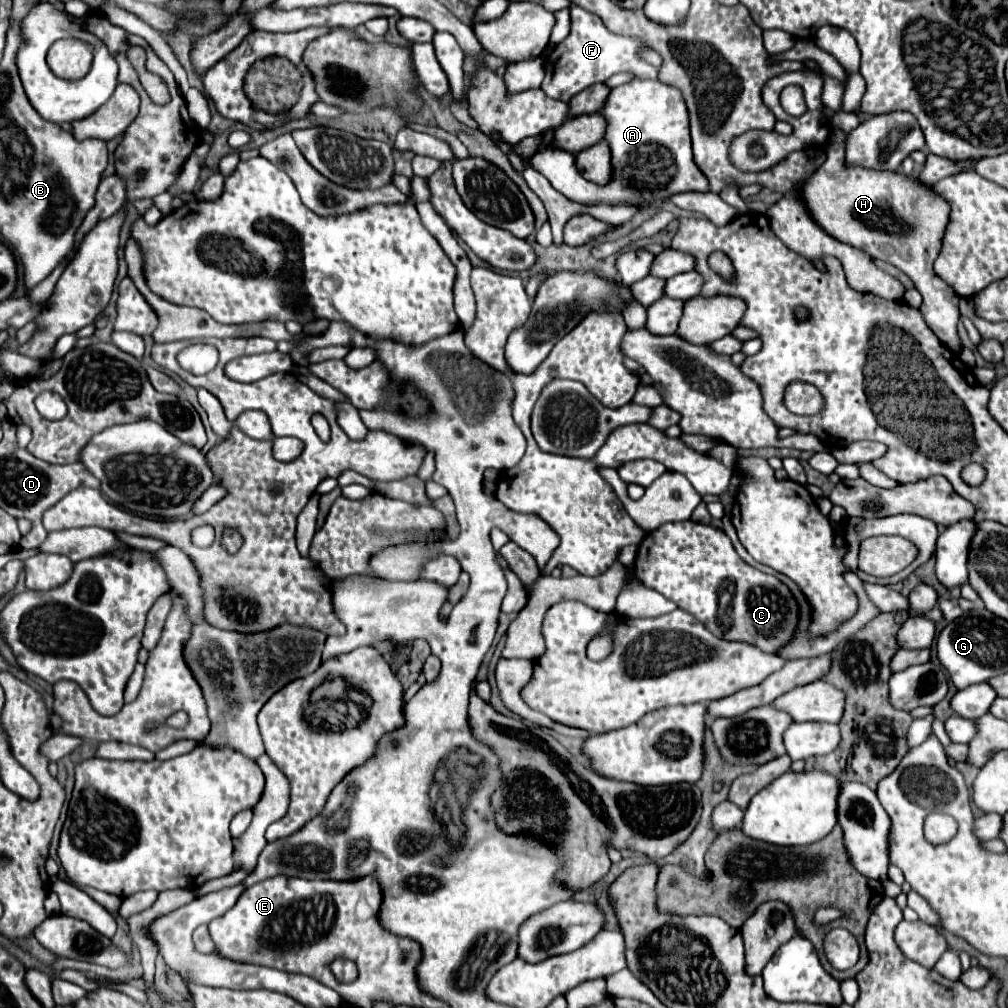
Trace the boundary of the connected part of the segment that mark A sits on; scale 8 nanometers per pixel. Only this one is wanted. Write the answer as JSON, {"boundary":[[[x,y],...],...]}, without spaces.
{"boundary":[[[635,78],[623,86],[611,90],[601,114],[607,118],[605,140],[613,154],[613,178],[607,186],[595,186],[585,180],[569,152],[548,147],[539,148],[531,158],[533,168],[544,175],[553,188],[565,198],[581,204],[653,204],[679,192],[707,192],[707,178],[693,162],[691,138],[689,138],[689,112],[683,102],[683,94],[675,86],[667,86],[659,80]]]}

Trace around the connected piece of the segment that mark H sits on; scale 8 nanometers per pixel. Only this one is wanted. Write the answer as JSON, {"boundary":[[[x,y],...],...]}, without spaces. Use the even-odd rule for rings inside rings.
{"boundary":[[[831,126],[825,148],[827,160],[801,188],[803,202],[813,220],[839,242],[851,244],[875,260],[901,268],[923,296],[923,306],[919,310],[927,326],[951,352],[959,354],[963,348],[957,336],[957,322],[961,316],[959,296],[933,272],[933,262],[941,252],[941,240],[949,224],[949,202],[935,194],[931,186],[911,180],[901,172],[867,170],[863,166],[847,164],[845,132],[835,126]]]}

